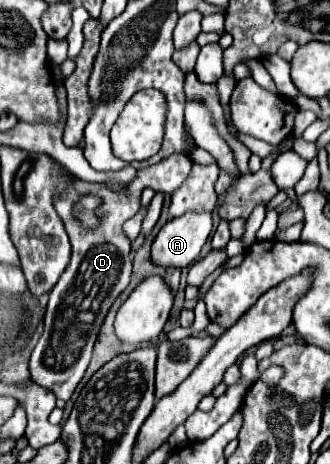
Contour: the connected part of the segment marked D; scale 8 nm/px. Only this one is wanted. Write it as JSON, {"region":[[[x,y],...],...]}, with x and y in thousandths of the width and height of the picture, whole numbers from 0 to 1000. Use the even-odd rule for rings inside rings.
{"region":[[[524,332],[500,341],[494,349],[470,358],[445,358],[415,371],[409,392],[391,397],[391,418],[367,422],[336,409],[324,409],[306,397],[264,397],[233,388],[227,405],[215,401],[191,427],[167,435],[167,448],[179,466],[197,478],[197,496],[215,513],[221,547],[203,582],[167,612],[167,621],[148,634],[148,655],[136,672],[136,711],[94,759],[88,776],[88,802],[94,819],[118,823],[130,836],[155,836],[173,858],[209,862],[215,849],[227,845],[233,828],[245,823],[270,776],[276,776],[276,754],[288,741],[288,728],[300,720],[300,707],[312,698],[312,685],[324,668],[336,664],[342,647],[379,625],[391,612],[397,595],[397,522],[379,513],[367,500],[367,483],[397,470],[421,453],[421,422],[427,409],[464,405],[470,414],[500,414],[518,418],[530,405],[555,397],[579,366],[579,345],[548,332]],[[282,418],[306,427],[300,453],[312,466],[300,466],[300,483],[288,491],[258,491],[245,474],[221,461],[221,431],[245,431],[252,422]]]}

